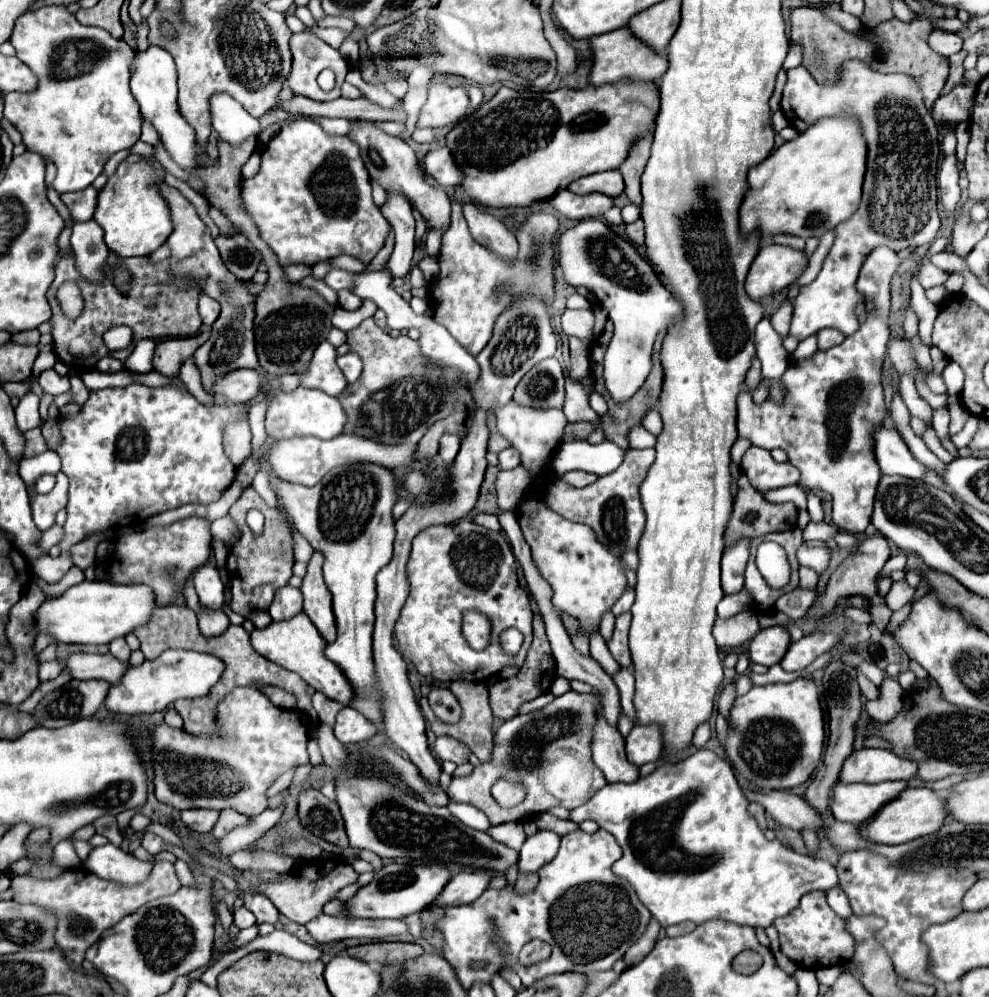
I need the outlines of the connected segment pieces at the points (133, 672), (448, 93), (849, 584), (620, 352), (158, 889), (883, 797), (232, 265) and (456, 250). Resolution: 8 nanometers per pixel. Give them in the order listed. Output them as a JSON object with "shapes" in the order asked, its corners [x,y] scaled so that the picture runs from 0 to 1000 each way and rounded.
{"shapes":[[[[169,651],[155,663],[147,663],[141,669],[132,669],[126,681],[118,689],[110,691],[106,707],[114,715],[143,717],[167,713],[179,701],[197,701],[211,695],[211,691],[221,683],[228,673],[228,665],[211,655],[201,655],[193,651]]],[[[438,83],[434,87],[434,97],[424,111],[422,125],[428,127],[450,127],[460,125],[470,117],[474,108],[474,97],[470,87],[456,87],[450,83]]],[[[887,535],[887,537],[877,539],[875,543],[871,543],[871,545],[860,553],[860,557],[842,573],[834,595],[832,595],[832,597],[828,599],[828,603],[818,611],[816,619],[818,619],[818,621],[824,621],[824,619],[830,619],[830,617],[834,617],[834,615],[840,615],[842,609],[844,609],[844,605],[846,605],[848,601],[852,601],[852,599],[858,599],[858,597],[871,597],[871,599],[883,599],[883,597],[887,597],[887,587],[885,587],[885,583],[887,583],[887,577],[889,577],[889,573],[893,571],[893,567],[897,565],[899,559],[901,559],[901,555],[899,555],[899,545],[897,545],[897,541],[895,541],[893,537]]],[[[589,220],[573,230],[561,242],[561,252],[571,282],[579,288],[596,288],[602,294],[602,302],[614,310],[616,320],[622,324],[622,336],[612,356],[612,388],[620,400],[634,402],[658,372],[662,338],[674,330],[678,320],[689,316],[689,306],[670,288],[658,264],[608,220]]],[[[159,864],[151,884],[141,886],[139,890],[122,890],[122,886],[106,884],[88,874],[70,874],[62,882],[48,882],[48,884],[37,884],[27,878],[19,878],[19,880],[11,882],[11,892],[15,894],[15,904],[46,908],[58,918],[58,924],[60,924],[58,950],[76,968],[84,966],[86,954],[102,940],[102,936],[106,932],[112,932],[126,918],[137,916],[147,906],[151,906],[159,900],[175,898],[181,890],[183,890],[183,886],[177,878],[175,866],[171,866],[171,864]]],[[[915,783],[879,785],[846,785],[838,811],[846,823],[871,827],[879,823],[893,807],[907,801],[917,791]]],[[[246,234],[236,238],[219,238],[217,244],[228,262],[228,268],[242,280],[252,282],[258,276],[262,264],[266,262],[264,254]]],[[[456,200],[456,226],[454,232],[448,234],[448,246],[444,254],[446,274],[438,290],[442,324],[446,324],[476,356],[484,356],[498,336],[503,316],[507,316],[515,308],[513,298],[543,296],[557,308],[561,298],[559,240],[563,232],[563,218],[551,214],[537,216],[531,224],[521,226],[525,254],[519,262],[515,262],[484,246],[476,238],[472,222],[466,214],[466,204],[462,200]]]]}

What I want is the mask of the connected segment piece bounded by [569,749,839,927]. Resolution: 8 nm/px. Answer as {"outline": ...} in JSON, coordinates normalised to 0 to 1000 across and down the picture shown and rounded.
{"outline":[[[705,751],[685,765],[668,765],[658,777],[644,785],[620,785],[604,793],[592,807],[577,811],[577,823],[587,825],[600,821],[608,831],[622,838],[630,852],[630,860],[622,864],[620,874],[634,882],[648,906],[668,926],[668,930],[717,922],[733,922],[745,928],[778,930],[786,920],[800,916],[808,902],[818,894],[836,894],[848,886],[840,866],[808,858],[790,844],[776,844],[765,823],[755,813],[757,801],[749,793],[743,773],[735,761],[717,751]]]}

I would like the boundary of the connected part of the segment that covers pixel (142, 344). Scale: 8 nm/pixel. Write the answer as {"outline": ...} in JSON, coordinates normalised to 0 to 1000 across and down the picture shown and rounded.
{"outline":[[[155,340],[139,342],[134,354],[126,362],[126,368],[130,372],[137,372],[137,374],[151,374],[151,372],[155,372],[155,348],[157,348]]]}

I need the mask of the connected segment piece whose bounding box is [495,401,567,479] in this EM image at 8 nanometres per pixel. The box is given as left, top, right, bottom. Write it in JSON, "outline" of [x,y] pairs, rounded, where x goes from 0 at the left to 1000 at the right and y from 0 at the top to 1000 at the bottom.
{"outline":[[[517,402],[513,408],[503,408],[501,418],[503,418],[505,432],[527,454],[527,466],[531,470],[535,470],[539,480],[543,480],[551,472],[553,458],[563,450],[563,446],[565,446],[565,442],[569,438],[569,430],[573,426],[573,420],[571,420],[569,412],[563,412],[563,410],[539,412],[539,410],[531,410],[531,408],[527,408],[527,406]]]}

